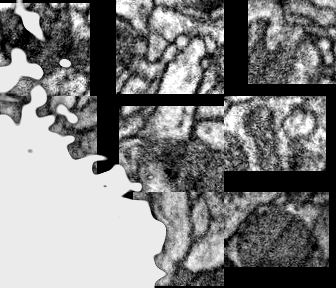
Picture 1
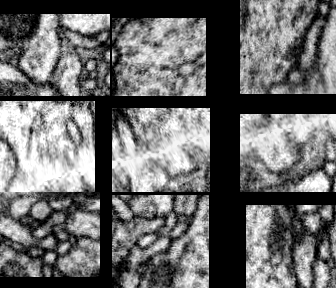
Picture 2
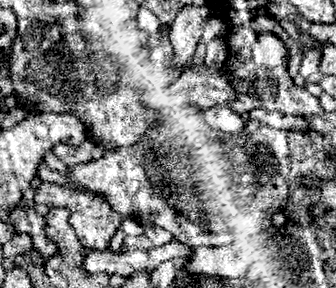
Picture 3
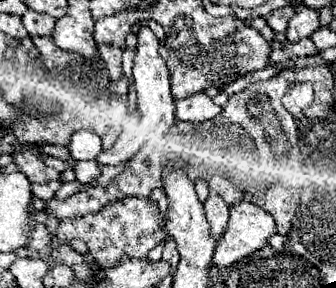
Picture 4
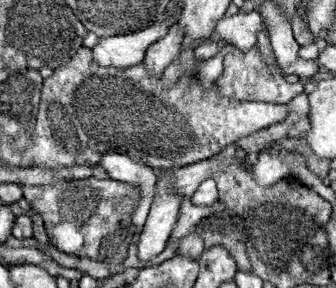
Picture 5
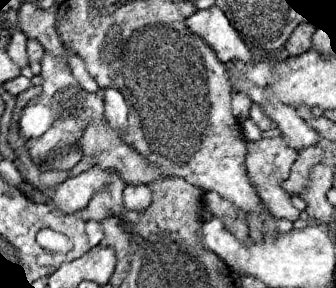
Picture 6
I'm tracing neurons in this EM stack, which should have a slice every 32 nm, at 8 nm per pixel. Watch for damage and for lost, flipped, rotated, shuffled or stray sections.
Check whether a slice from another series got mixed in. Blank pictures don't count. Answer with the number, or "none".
2

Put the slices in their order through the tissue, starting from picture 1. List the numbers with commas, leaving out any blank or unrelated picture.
1, 4, 5, 6, 3

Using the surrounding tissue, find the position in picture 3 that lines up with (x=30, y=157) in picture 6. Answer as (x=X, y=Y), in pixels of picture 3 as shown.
(x=241, y=26)

